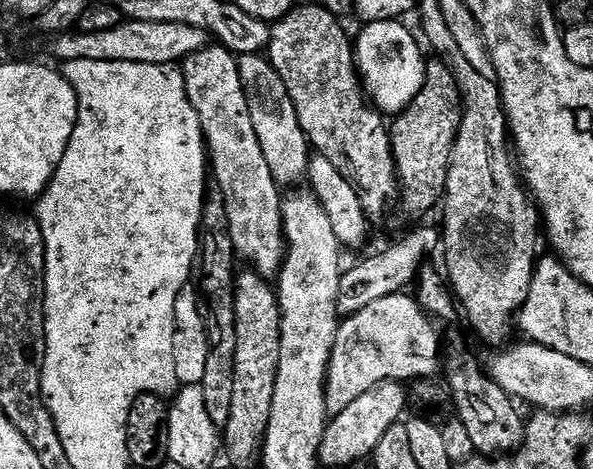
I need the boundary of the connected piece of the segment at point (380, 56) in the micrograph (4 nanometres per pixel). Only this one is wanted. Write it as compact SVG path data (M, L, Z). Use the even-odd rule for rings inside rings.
M401 20L371 22L355 38L355 61L368 97L378 110L389 116L406 110L425 83L426 59L421 59L421 50L405 24Z

